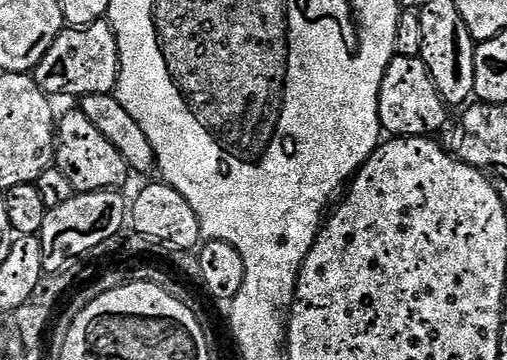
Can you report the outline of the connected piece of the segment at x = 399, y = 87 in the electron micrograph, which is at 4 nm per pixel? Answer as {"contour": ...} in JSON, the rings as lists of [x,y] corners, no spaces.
{"contour":[[[395,55],[381,82],[378,111],[383,131],[393,137],[425,137],[443,128],[449,109],[420,56]]]}

